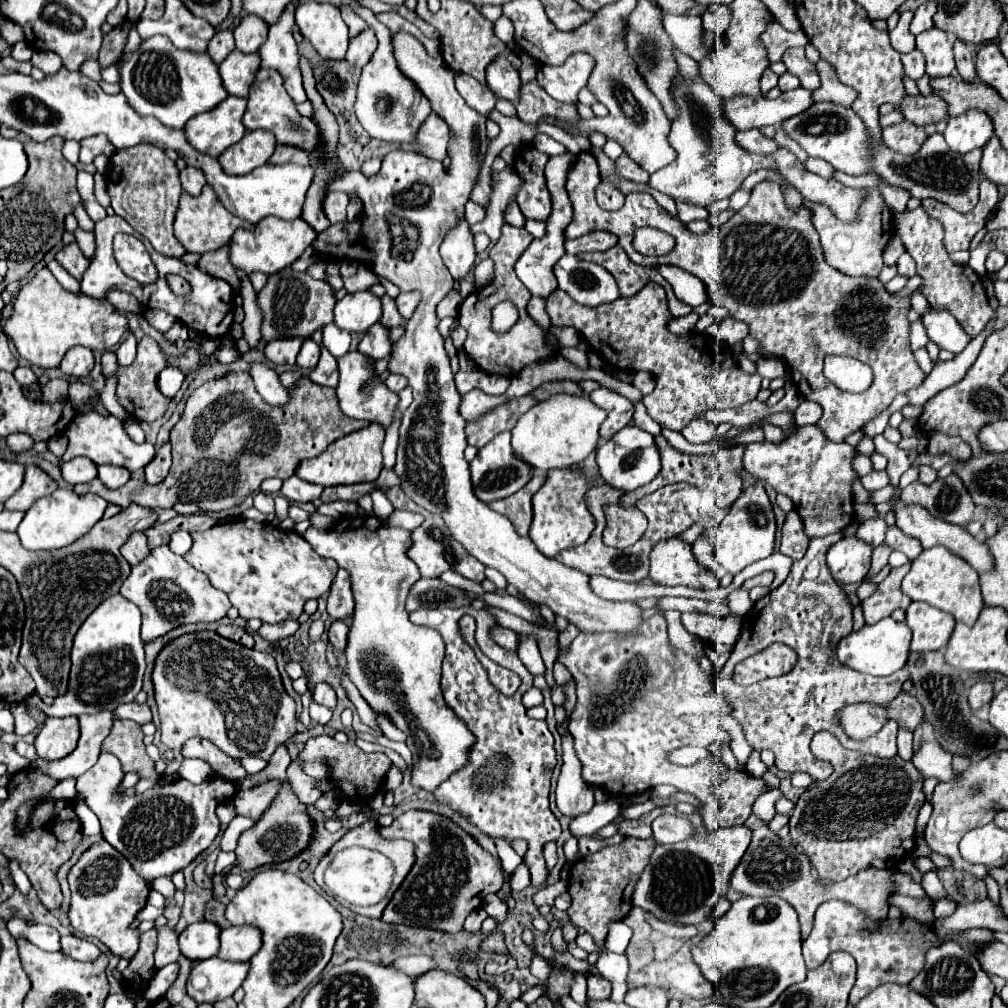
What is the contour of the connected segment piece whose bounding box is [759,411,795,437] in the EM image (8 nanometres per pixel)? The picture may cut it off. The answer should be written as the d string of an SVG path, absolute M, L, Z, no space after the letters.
M783 411L783 413L773 413L771 417L767 417L762 420L759 425L763 427L767 423L773 423L773 425L779 425L781 429L783 429L783 435L787 437L787 431L791 431L791 427L795 425L793 423L795 421L795 417L793 417L793 411Z

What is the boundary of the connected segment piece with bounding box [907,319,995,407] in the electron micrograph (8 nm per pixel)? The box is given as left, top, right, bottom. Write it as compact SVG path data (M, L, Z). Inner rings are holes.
M991 319L985 329L981 331L979 337L975 337L967 347L965 351L961 351L959 355L955 355L951 361L937 361L933 371L929 373L929 379L907 393L909 397L909 405L915 405L915 407L921 407L931 395L937 395L939 391L943 391L945 387L951 387L953 383L959 383L963 379L963 375L967 373L967 369L973 365L973 361L977 359L985 339L989 337L989 333L995 329L995 319Z

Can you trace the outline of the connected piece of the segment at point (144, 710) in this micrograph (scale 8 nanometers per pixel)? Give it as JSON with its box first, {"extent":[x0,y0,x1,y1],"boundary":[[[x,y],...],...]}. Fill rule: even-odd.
{"extent":[113,703,151,723],"boundary":[[[125,703],[125,705],[119,705],[115,711],[113,711],[115,719],[127,719],[135,721],[135,723],[147,723],[151,721],[151,709],[147,703],[139,705],[139,703]]]}

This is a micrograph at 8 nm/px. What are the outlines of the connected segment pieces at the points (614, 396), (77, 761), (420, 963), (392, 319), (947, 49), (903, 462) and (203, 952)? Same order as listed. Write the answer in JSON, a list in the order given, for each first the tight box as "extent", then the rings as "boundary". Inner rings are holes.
[{"extent":[589,387,633,441],"boundary":[[[599,387],[595,389],[589,399],[607,411],[607,419],[601,425],[601,441],[611,439],[617,431],[621,431],[623,427],[627,427],[631,423],[633,417],[633,403],[629,399],[625,399],[623,395],[607,389],[607,387]]]},{"extent":[31,711,113,781],"boundary":[[[101,711],[95,715],[79,715],[81,737],[77,749],[61,761],[49,763],[43,759],[35,759],[31,761],[31,767],[55,781],[65,781],[69,777],[83,775],[91,765],[95,765],[101,753],[101,743],[109,735],[111,723],[113,723],[111,711]]]},{"extent":[391,955,437,977],"boundary":[[[411,955],[411,957],[401,957],[401,959],[395,959],[391,963],[395,969],[399,969],[401,973],[407,973],[411,977],[415,975],[421,975],[423,971],[429,971],[433,967],[437,967],[427,955]]]},{"extent":[380,295,405,328],"boundary":[[[383,295],[383,297],[381,297],[381,303],[383,303],[383,317],[380,319],[382,325],[389,328],[405,325],[405,321],[401,319],[403,315],[397,311],[397,303],[395,303],[395,299],[391,299],[389,295]]]},{"extent":[917,29,955,77],"boundary":[[[927,29],[917,35],[917,49],[927,61],[929,77],[947,77],[955,73],[955,61],[951,55],[951,41],[955,37],[943,29]]]},{"extent":[873,435,917,487],"boundary":[[[875,435],[873,441],[875,441],[875,449],[877,449],[879,453],[883,453],[883,455],[889,459],[887,473],[889,473],[891,485],[897,487],[899,477],[909,469],[911,461],[917,457],[917,453],[915,453],[915,451],[901,449],[901,447],[897,447],[895,443],[889,443],[887,439],[883,439],[883,435]]]},{"extent":[179,923,219,961],"boundary":[[[193,923],[179,935],[179,949],[191,961],[209,959],[219,951],[219,933],[215,923]]]}]

